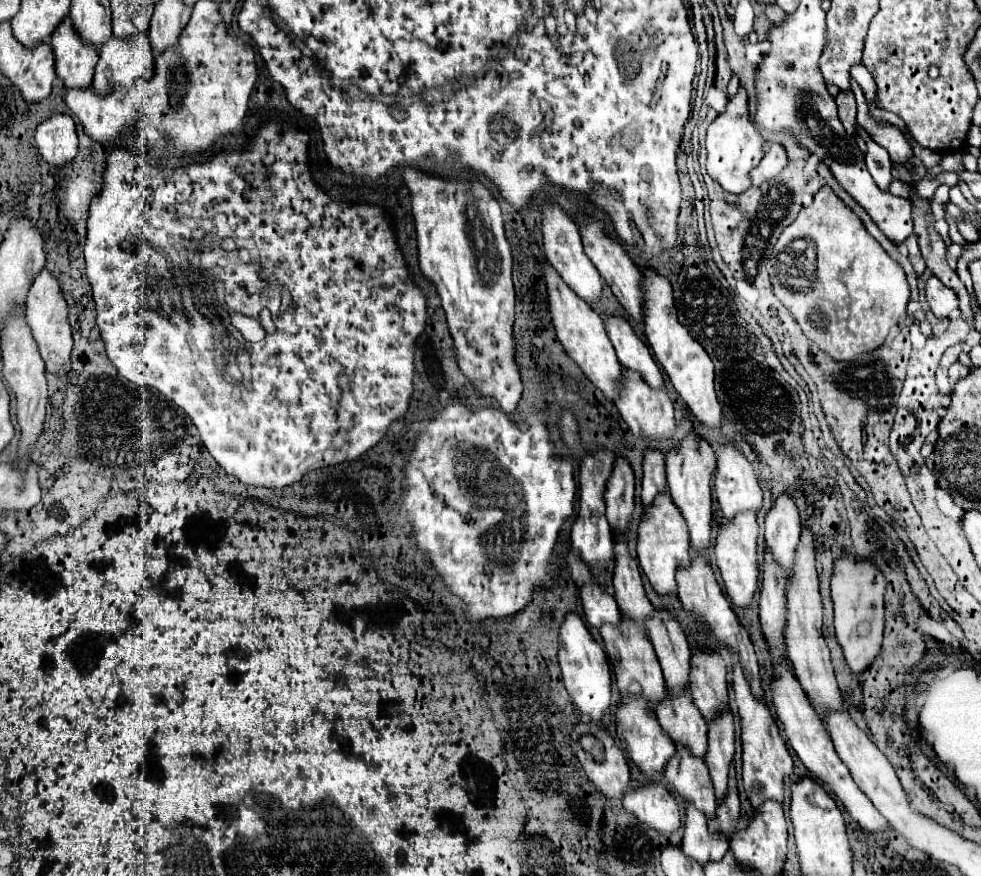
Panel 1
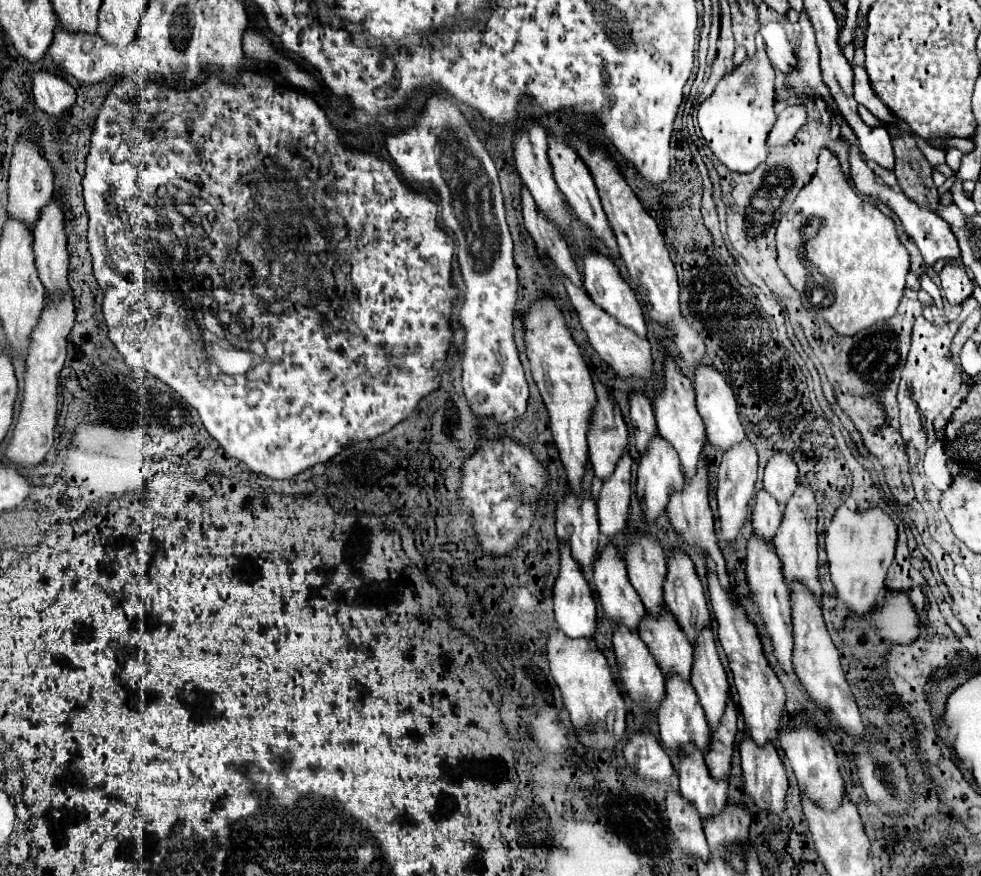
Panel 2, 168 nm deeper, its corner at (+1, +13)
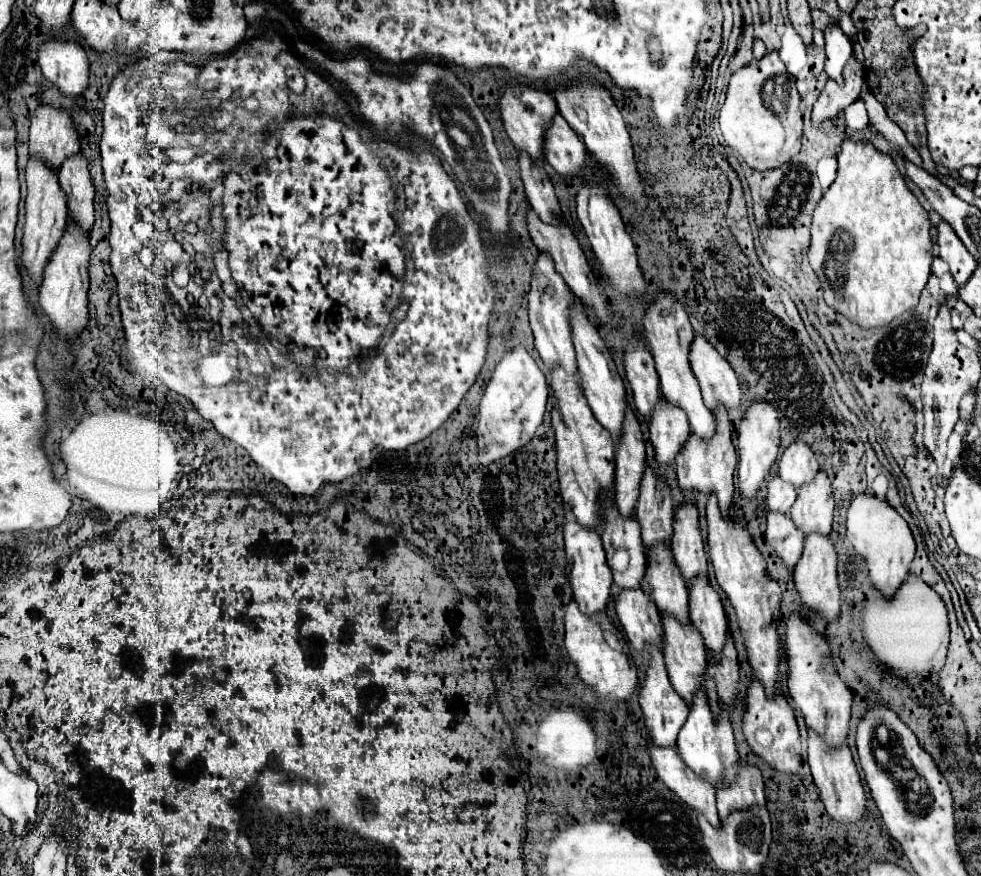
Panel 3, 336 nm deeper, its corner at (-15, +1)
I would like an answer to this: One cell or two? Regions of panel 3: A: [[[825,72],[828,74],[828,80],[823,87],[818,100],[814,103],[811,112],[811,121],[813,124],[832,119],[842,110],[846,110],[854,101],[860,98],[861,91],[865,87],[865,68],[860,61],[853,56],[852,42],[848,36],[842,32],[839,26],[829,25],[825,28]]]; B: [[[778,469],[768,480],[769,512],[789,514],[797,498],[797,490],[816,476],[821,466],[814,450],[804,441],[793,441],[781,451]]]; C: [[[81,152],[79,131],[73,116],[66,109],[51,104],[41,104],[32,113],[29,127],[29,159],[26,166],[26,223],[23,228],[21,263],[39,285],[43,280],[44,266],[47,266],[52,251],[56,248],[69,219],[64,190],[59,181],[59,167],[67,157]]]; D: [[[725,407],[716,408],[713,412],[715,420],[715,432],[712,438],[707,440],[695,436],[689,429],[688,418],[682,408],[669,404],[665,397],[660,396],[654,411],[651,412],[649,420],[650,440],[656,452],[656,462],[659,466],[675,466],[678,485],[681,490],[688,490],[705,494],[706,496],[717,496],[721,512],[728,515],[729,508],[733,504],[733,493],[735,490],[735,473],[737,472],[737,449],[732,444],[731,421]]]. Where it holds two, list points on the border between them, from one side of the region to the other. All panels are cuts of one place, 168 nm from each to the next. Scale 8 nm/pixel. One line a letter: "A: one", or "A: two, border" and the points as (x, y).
A: two, border (852, 55), (842, 70), (842, 82), (838, 83), (831, 78), (829, 79)
B: two, border (775, 473), (790, 483), (796, 490)
C: two, border (29, 154), (40, 156), (58, 170)
D: two, border (691, 432), (682, 443), (674, 459), (674, 464)

